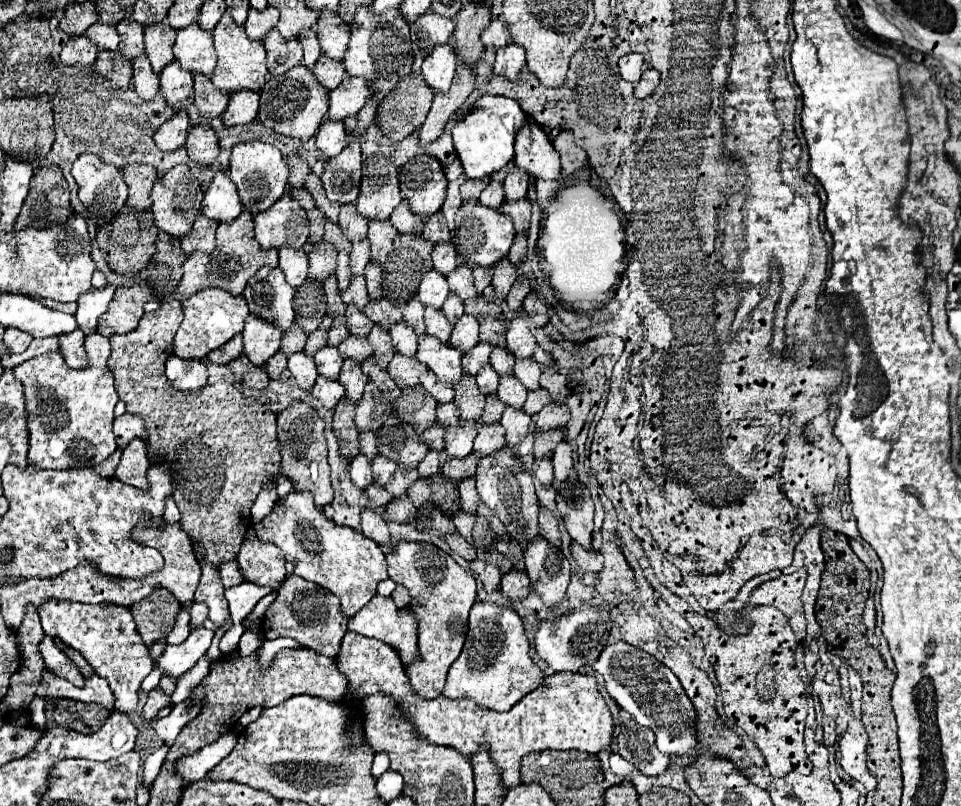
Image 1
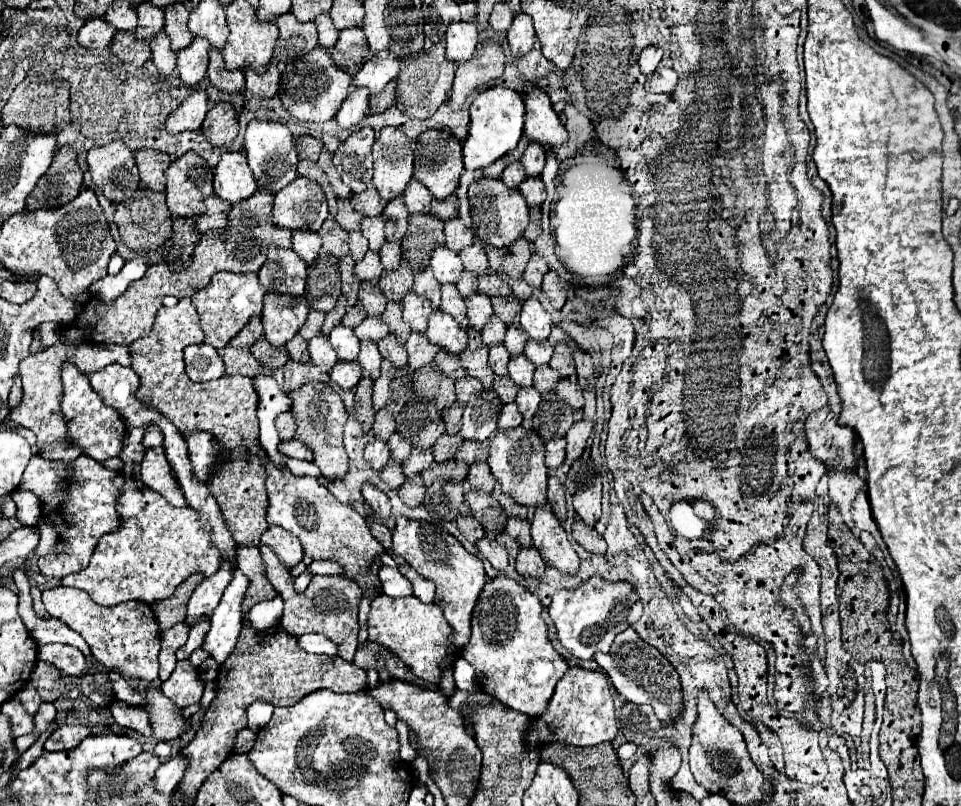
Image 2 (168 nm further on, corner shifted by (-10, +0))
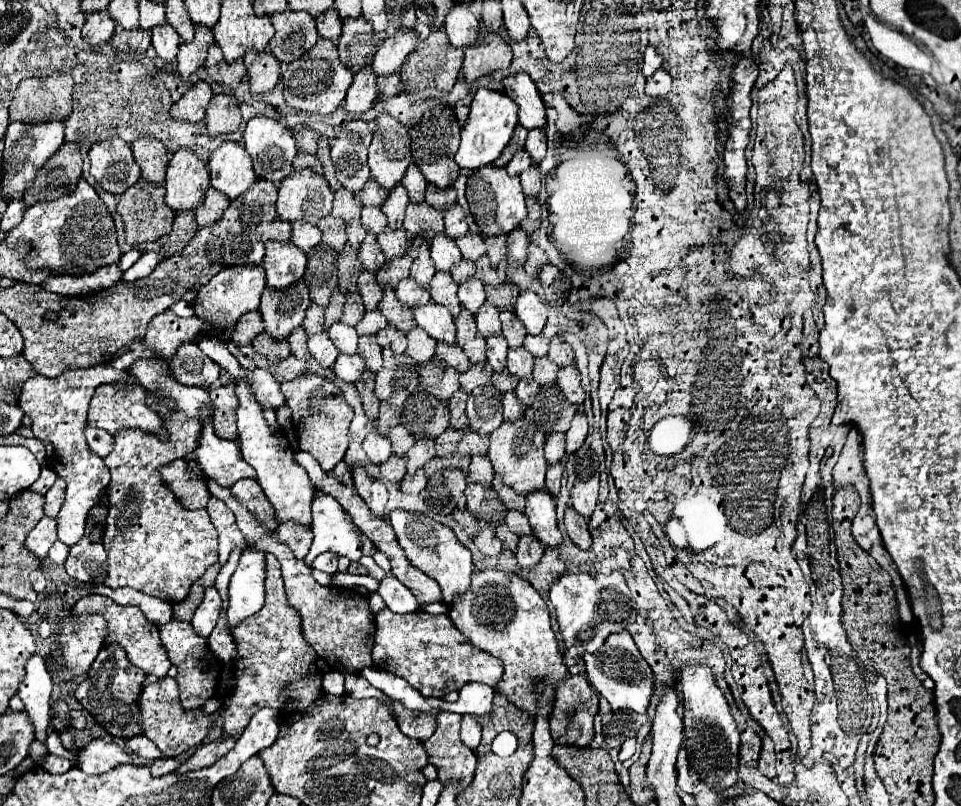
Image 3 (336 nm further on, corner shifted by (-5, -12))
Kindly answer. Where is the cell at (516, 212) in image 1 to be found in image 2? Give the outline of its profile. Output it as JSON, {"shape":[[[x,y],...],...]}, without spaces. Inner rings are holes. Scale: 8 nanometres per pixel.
{"shape":[[[525,178],[519,186],[519,192],[527,200],[529,208],[539,208],[545,202],[545,186],[541,178]]]}

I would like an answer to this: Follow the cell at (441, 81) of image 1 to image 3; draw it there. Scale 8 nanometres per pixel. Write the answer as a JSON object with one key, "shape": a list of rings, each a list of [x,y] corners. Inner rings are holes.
{"shape":[[[454,6],[452,12],[448,12],[444,26],[452,46],[470,46],[478,38],[480,22],[468,8]]]}

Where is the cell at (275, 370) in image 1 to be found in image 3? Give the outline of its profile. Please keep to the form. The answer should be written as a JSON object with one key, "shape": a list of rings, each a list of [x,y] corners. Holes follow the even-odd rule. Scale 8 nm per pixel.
{"shape":[[[302,326],[294,328],[294,332],[288,336],[288,344],[290,344],[290,352],[296,356],[296,358],[302,358],[302,360],[308,360],[310,358],[310,352],[306,348],[306,332]]]}

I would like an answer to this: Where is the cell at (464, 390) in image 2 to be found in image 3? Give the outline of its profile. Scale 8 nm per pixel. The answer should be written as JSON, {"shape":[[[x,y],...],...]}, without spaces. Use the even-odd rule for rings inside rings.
{"shape":[[[472,364],[466,372],[460,374],[460,386],[468,392],[472,392],[476,386],[484,386],[490,382],[492,376],[492,368],[490,364]]]}

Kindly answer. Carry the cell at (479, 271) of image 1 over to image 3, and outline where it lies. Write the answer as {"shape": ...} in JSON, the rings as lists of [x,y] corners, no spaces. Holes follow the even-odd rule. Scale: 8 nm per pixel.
{"shape":[[[504,234],[502,236],[488,236],[486,246],[488,246],[488,258],[490,258],[492,266],[498,266],[498,262],[506,254],[506,236]]]}

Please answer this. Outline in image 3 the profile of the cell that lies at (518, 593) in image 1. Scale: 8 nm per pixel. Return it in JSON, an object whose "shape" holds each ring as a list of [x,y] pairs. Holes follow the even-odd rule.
{"shape":[[[532,534],[520,536],[516,558],[518,558],[518,564],[522,570],[534,568],[540,562],[542,554],[544,554],[544,548],[542,548],[542,544],[538,544],[538,540]]]}

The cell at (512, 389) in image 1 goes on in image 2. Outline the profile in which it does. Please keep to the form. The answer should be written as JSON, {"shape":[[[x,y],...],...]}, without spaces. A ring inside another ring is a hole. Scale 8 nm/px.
{"shape":[[[515,356],[509,362],[509,378],[519,386],[519,388],[531,388],[533,386],[533,372],[535,366],[525,356]]]}

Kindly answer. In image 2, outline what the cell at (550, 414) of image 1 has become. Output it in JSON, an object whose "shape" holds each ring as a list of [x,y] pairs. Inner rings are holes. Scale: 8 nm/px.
{"shape":[[[559,380],[559,384],[557,384],[557,398],[561,398],[573,410],[583,408],[583,404],[585,404],[579,384],[571,382],[571,380]]]}

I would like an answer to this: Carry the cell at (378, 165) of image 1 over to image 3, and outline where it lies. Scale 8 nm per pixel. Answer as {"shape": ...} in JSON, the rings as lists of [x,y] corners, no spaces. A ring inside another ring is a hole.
{"shape":[[[382,112],[376,118],[374,138],[368,150],[372,178],[388,190],[394,188],[402,180],[408,164],[412,162],[408,128],[390,114]]]}

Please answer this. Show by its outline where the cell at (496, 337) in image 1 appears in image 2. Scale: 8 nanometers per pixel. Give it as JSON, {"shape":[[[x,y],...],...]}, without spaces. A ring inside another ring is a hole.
{"shape":[[[493,298],[493,312],[495,316],[505,324],[519,324],[519,312],[521,312],[521,304],[515,298]]]}

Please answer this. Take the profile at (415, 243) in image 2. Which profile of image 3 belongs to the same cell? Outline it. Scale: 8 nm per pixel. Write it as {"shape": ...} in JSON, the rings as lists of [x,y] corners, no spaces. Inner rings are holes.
{"shape":[[[410,202],[406,206],[406,218],[404,218],[404,228],[408,232],[408,238],[414,236],[424,236],[428,242],[432,240],[432,236],[440,234],[444,230],[444,220],[442,220],[442,212],[432,208],[430,204],[422,202],[422,204],[414,204]]]}

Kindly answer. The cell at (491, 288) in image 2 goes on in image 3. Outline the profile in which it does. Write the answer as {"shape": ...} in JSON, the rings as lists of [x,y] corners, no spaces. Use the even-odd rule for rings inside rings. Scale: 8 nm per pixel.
{"shape":[[[482,256],[476,260],[476,274],[474,274],[478,280],[482,280],[484,284],[492,284],[492,286],[498,286],[500,284],[500,278],[496,274],[496,268],[490,264],[488,256]]]}

